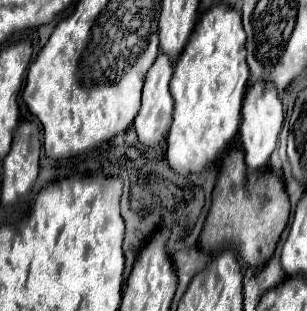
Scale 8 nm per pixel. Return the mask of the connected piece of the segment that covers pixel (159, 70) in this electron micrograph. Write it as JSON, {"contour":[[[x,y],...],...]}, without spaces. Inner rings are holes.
{"contour":[[[159,53],[157,61],[149,69],[143,87],[143,105],[135,117],[135,131],[145,147],[155,147],[167,137],[173,115],[173,97],[169,93],[169,81],[173,75],[173,63],[165,53]]]}

